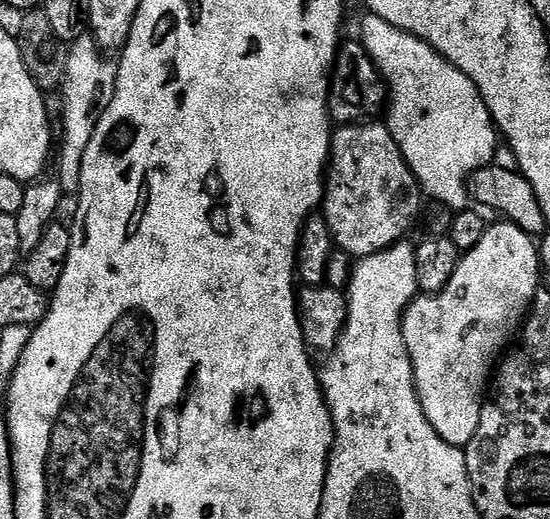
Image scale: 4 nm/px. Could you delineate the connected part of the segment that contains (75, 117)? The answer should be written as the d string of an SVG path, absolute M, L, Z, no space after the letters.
M82 36L76 39L71 45L70 48L68 49L68 55L67 55L67 66L66 66L66 80L63 82L61 86L61 93L63 92L65 96L65 100L63 102L63 144L61 146L61 152L57 154L57 160L59 156L59 170L60 172L57 173L57 179L59 181L59 184L62 186L62 190L64 192L64 195L66 197L75 198L78 197L81 194L80 190L80 182L81 182L81 162L84 161L84 156L85 156L85 150L88 149L89 146L89 141L91 137L93 136L93 132L96 129L97 122L100 121L101 114L104 110L108 108L109 102L112 101L113 94L116 92L116 78L118 76L118 67L116 66L116 63L112 60L109 59L108 57L104 56L104 53L102 52L102 49L99 48L99 46L96 44L94 39L89 36Z

